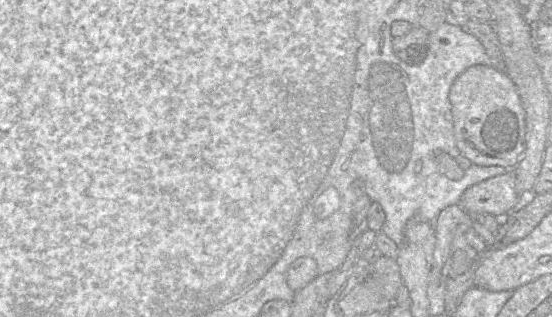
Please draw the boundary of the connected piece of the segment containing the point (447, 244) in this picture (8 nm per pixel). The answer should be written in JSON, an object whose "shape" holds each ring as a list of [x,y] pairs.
{"shape":[[[457,204],[444,208],[432,225],[436,238],[434,267],[441,270],[448,258],[453,236],[465,234],[472,227],[472,223],[469,213]]]}

